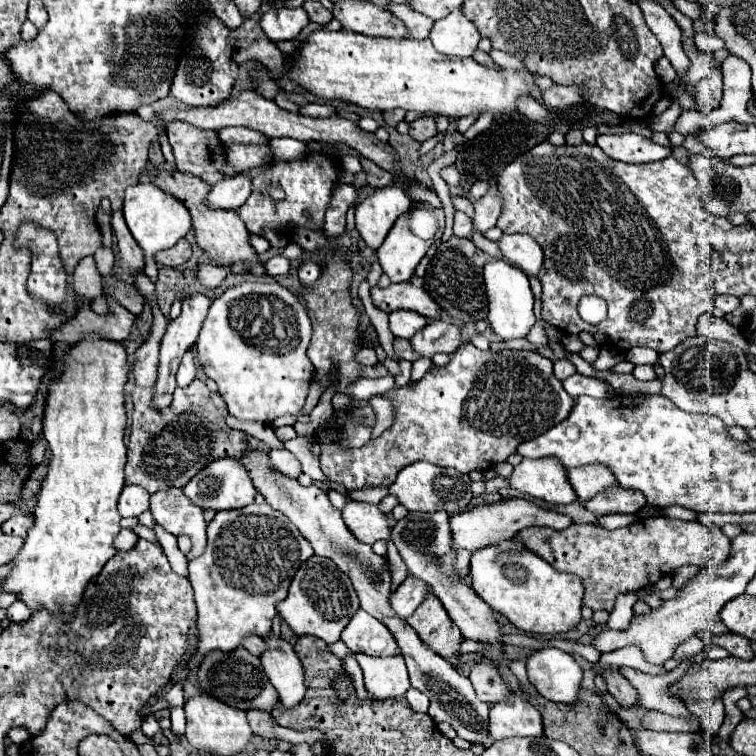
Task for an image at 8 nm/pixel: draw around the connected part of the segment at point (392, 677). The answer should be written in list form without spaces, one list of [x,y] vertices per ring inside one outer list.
[[[336,641],[330,645],[330,651],[338,659],[354,657],[364,671],[364,685],[370,697],[388,699],[402,697],[410,689],[410,679],[406,673],[406,665],[400,655],[396,657],[368,657],[362,653],[352,653],[344,641]]]

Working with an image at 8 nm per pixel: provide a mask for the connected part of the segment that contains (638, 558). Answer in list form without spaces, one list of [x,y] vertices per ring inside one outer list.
[[[664,515],[640,519],[616,531],[608,531],[600,525],[576,523],[564,531],[554,531],[550,527],[528,527],[520,531],[520,539],[554,569],[582,579],[582,603],[586,607],[608,613],[614,611],[614,603],[620,593],[636,593],[644,587],[652,587],[660,575],[684,565],[720,565],[730,555],[730,539],[718,527],[708,527],[700,521],[670,519]]]

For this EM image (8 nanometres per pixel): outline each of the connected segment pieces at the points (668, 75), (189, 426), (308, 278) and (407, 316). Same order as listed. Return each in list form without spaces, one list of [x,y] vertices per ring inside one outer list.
[[[662,57],[662,59],[656,63],[656,73],[658,73],[658,77],[662,79],[662,83],[672,83],[672,81],[676,79],[676,73],[674,73],[674,69],[672,69],[672,65],[668,63],[666,57]]]
[[[194,379],[188,387],[176,389],[166,409],[154,409],[154,389],[132,391],[132,423],[128,439],[126,485],[140,485],[150,493],[168,487],[184,487],[198,471],[216,459],[240,459],[250,445],[250,435],[226,425],[228,409],[220,393],[212,393],[204,381]]]
[[[304,261],[302,265],[300,265],[300,281],[302,281],[302,285],[314,285],[318,279],[320,279],[320,267],[316,265],[316,263],[312,263],[312,261]]]
[[[392,311],[390,313],[390,331],[394,337],[410,339],[418,329],[424,329],[428,325],[428,319],[414,311]]]

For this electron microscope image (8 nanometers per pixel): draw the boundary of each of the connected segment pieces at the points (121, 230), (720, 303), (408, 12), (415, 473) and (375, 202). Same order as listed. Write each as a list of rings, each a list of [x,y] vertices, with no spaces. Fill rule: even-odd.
[[[112,211],[112,231],[118,239],[118,249],[120,249],[120,257],[114,265],[114,273],[124,281],[134,283],[132,275],[134,275],[134,271],[144,267],[144,255],[142,255],[142,249],[138,247],[138,243],[134,241],[132,233],[128,231],[122,211]]]
[[[718,295],[714,301],[716,301],[716,309],[720,309],[724,315],[732,313],[740,305],[740,299],[732,295]]]
[[[402,3],[402,5],[394,5],[392,13],[402,19],[402,23],[410,29],[410,35],[414,39],[426,39],[430,35],[430,29],[432,29],[432,19],[422,15],[422,13],[416,13],[410,3]]]
[[[416,461],[408,467],[404,467],[396,481],[390,485],[390,493],[398,497],[398,501],[408,509],[408,511],[438,511],[444,509],[448,515],[462,513],[466,505],[472,499],[472,489],[470,489],[470,477],[464,473],[458,473],[456,469],[444,469],[438,465],[432,465],[428,461]]]
[[[390,185],[376,189],[374,195],[366,197],[356,207],[356,227],[360,231],[360,237],[366,241],[368,247],[378,249],[392,229],[394,221],[402,213],[408,213],[410,207],[412,199],[402,187]]]

